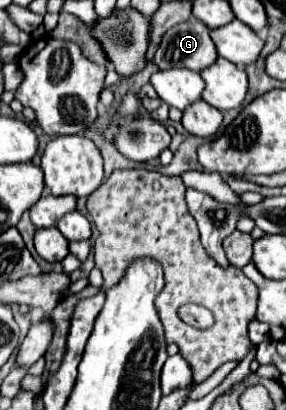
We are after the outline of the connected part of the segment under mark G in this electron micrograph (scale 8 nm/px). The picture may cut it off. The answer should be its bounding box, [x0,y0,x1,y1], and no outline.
[154,19,218,71]

